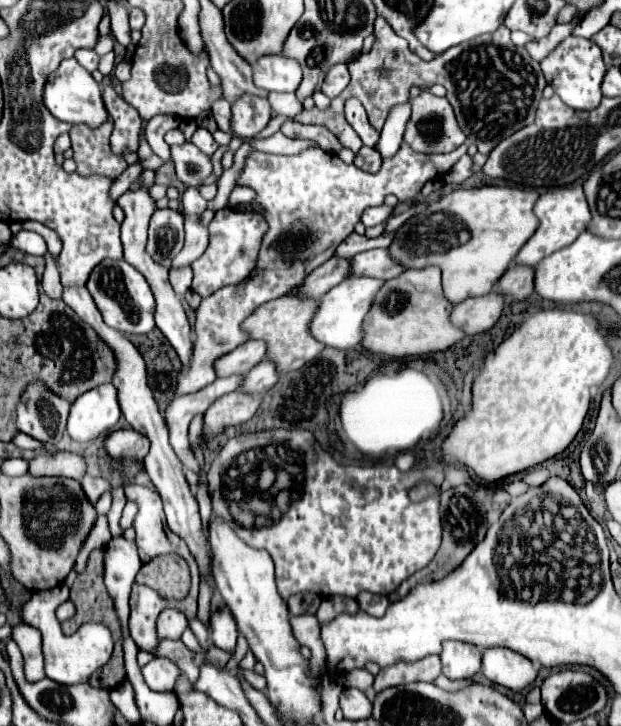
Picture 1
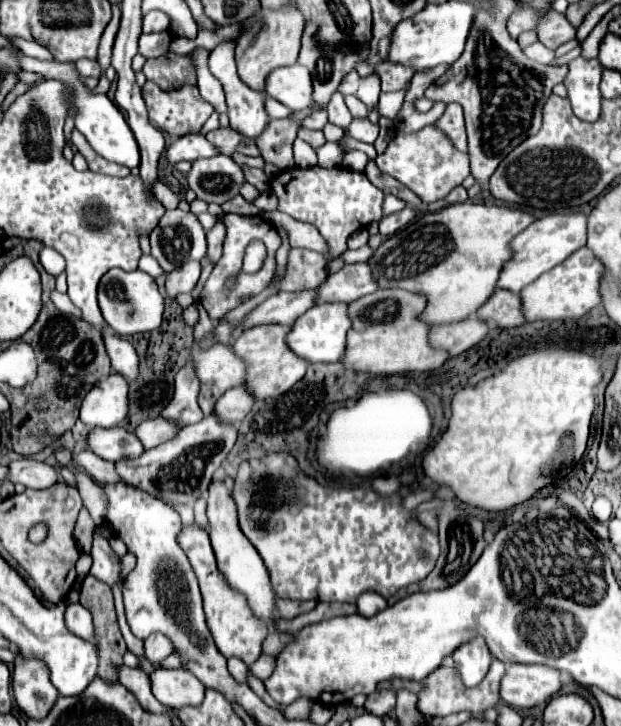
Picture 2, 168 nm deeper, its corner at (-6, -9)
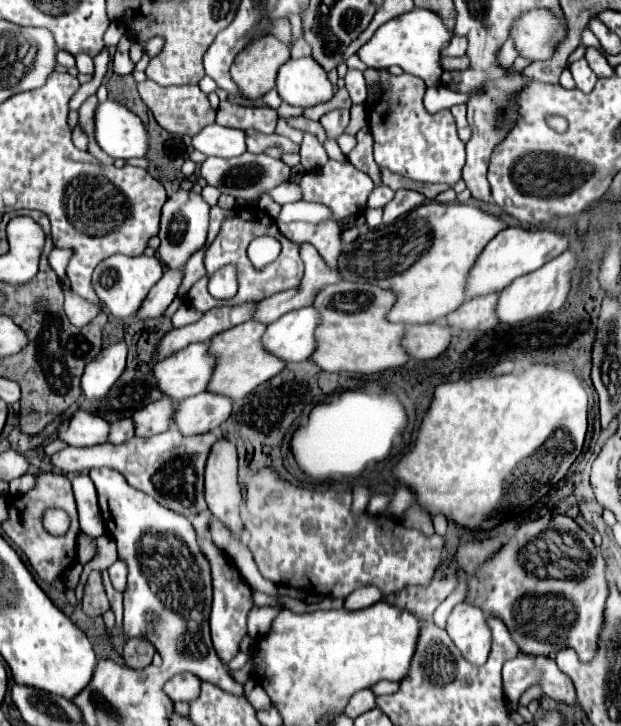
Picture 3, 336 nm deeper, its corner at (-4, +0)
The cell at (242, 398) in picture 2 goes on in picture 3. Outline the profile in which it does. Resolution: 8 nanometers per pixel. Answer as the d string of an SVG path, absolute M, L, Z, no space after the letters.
M202 392L176 404L172 424L180 430L182 436L194 436L220 428L230 412L232 400L226 396L216 396L212 392Z

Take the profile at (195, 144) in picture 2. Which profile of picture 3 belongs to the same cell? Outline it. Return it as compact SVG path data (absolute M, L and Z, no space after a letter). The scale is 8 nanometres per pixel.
M210 124L198 136L192 138L192 146L206 156L234 158L246 152L244 130L226 128L220 124Z

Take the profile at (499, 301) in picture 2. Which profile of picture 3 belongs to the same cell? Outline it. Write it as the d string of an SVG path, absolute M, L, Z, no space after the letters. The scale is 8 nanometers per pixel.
M498 294L468 300L456 312L446 316L446 324L456 330L492 330L498 324L494 314L496 300Z

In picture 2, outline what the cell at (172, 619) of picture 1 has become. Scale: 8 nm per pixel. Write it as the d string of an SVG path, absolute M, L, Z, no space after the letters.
M154 633L144 641L144 651L146 651L146 659L150 663L160 663L174 651L174 645L166 635Z

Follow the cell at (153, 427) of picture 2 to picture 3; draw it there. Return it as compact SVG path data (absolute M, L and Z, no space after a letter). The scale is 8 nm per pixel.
M118 420L110 424L110 434L108 434L108 444L124 444L134 436L132 420Z

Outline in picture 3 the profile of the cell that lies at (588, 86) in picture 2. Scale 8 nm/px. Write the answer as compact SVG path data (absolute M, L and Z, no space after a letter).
M584 58L576 60L574 64L570 64L570 72L572 72L574 80L576 80L576 88L580 88L586 94L592 92L592 88L596 86L598 76L590 70L590 66L588 66L588 62Z

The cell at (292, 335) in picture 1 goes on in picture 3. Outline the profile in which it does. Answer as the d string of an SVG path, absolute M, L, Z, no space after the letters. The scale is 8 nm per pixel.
M244 322L210 340L208 352L216 356L216 366L212 372L212 380L208 382L206 388L208 392L226 396L230 400L240 400L246 394L250 394L256 386L260 386L264 380L282 372L284 362L280 362L280 358L276 356L268 356L268 352L262 352L264 348L260 348L260 336L264 334L264 328L266 328L264 324Z

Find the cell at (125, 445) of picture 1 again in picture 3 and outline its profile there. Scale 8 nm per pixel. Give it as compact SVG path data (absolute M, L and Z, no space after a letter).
M76 410L66 422L60 422L58 438L68 446L96 446L106 442L108 428L110 424L100 416Z

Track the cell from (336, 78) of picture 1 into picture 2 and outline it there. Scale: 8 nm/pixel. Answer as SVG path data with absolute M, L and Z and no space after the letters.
M336 91L336 93L330 97L330 103L328 103L326 111L328 111L328 119L330 119L332 123L340 125L342 129L346 129L346 127L350 125L350 121L352 121L352 115L350 115L350 111L348 111L348 107L346 107L346 103L344 103L344 95L342 95L340 91Z

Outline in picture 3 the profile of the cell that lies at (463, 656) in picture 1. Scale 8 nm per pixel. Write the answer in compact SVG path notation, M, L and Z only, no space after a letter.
M466 602L456 604L448 616L446 630L468 662L476 666L486 662L490 652L492 632L484 618L484 612L478 606Z

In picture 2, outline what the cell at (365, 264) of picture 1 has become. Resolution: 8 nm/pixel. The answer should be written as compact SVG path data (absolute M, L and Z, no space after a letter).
M350 263L344 265L338 273L328 275L318 289L322 289L322 297L318 299L318 303L326 301L350 303L356 301L358 297L378 291L378 283L372 277L372 269L368 263Z

